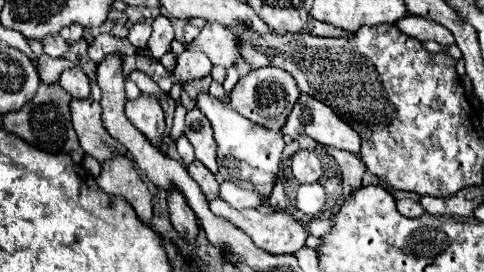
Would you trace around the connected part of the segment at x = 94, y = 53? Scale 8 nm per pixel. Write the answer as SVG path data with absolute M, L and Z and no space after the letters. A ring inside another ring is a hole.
M101 33L99 37L95 37L95 41L89 45L89 57L91 61L103 61L103 57L111 55L111 53L123 53L123 55L135 54L135 47L131 45L127 38L120 39L109 35L109 33Z

